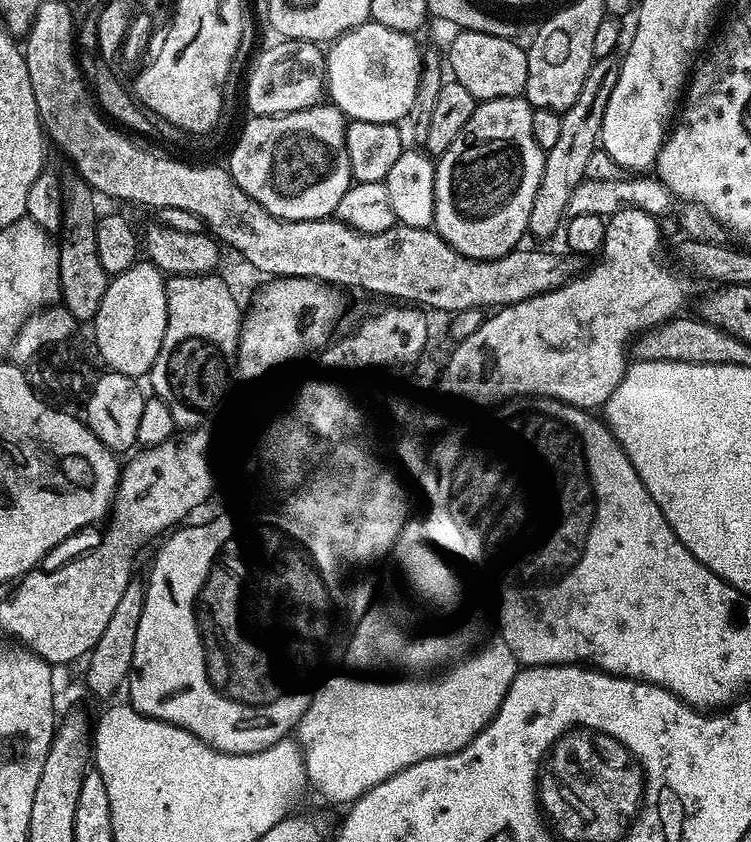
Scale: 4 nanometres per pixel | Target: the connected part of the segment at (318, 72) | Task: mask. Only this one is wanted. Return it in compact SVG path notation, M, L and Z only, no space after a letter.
M287 38L277 41L257 58L248 80L246 100L253 115L283 114L315 107L326 88L328 56L317 41Z

